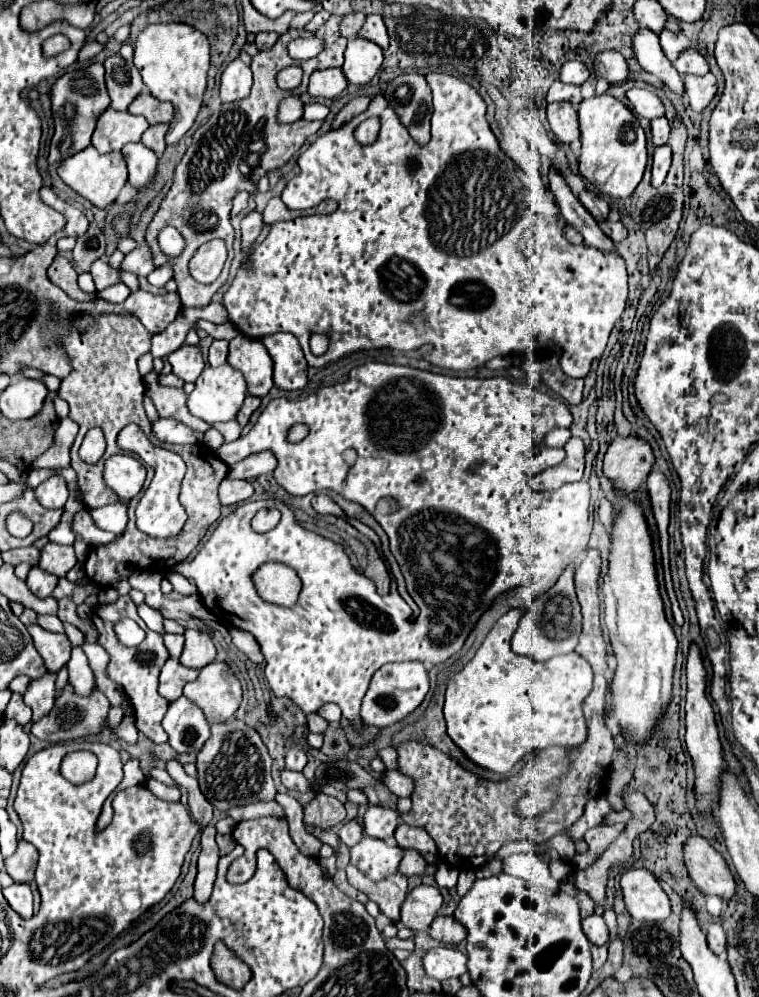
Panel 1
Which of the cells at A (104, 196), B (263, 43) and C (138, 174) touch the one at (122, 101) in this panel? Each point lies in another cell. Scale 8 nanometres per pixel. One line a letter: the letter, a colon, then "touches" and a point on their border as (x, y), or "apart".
A: apart
B: apart
C: apart

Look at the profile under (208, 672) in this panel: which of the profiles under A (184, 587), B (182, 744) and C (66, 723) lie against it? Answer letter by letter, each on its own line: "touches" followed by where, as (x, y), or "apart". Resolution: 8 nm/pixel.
A: apart
B: touches (198, 707)
C: apart

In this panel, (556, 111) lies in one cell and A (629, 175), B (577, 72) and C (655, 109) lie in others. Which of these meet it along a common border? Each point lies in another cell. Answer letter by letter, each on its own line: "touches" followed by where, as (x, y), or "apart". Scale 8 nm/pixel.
A: touches (579, 129)
B: apart
C: apart

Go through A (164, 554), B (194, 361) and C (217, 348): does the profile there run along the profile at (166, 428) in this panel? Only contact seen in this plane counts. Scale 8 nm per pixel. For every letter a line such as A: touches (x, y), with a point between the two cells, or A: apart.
A: touches (171, 442)
B: apart
C: apart

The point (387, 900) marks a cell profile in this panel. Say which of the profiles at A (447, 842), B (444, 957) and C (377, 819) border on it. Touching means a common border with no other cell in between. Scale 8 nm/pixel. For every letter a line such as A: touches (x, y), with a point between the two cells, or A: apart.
A: apart
B: apart
C: apart

